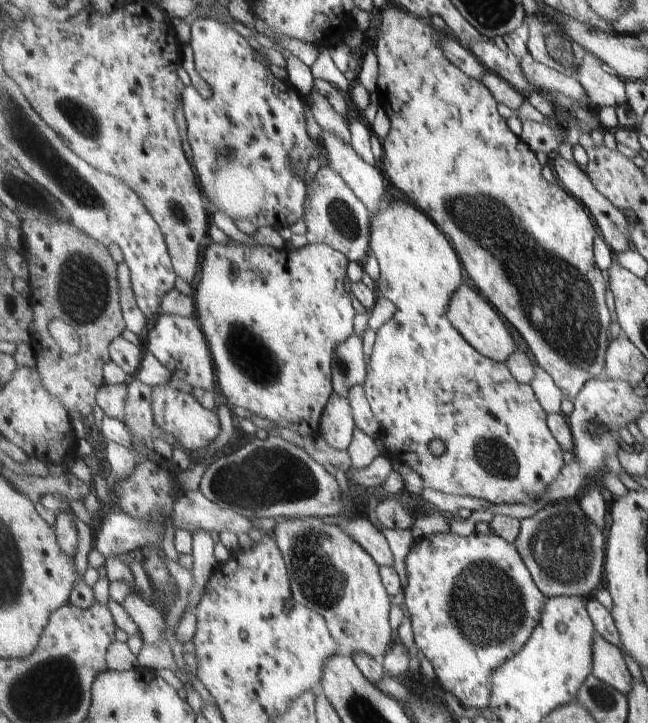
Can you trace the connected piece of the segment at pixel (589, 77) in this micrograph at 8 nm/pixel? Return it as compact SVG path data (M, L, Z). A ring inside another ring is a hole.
M588 56L572 73L582 82L588 93L589 102L595 106L617 107L628 104L626 80L605 72L593 57Z

